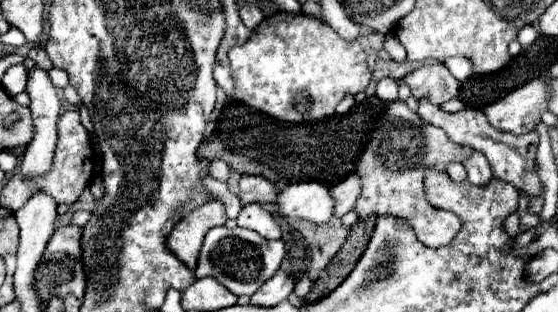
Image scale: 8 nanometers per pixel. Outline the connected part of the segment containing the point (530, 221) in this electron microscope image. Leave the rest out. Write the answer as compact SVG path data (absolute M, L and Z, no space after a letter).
M526 197L520 199L520 207L518 207L518 215L520 215L520 229L522 231L528 231L528 229L534 229L538 223L540 223L540 217L530 213L528 207L526 207Z

